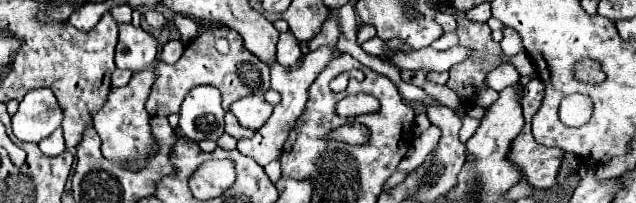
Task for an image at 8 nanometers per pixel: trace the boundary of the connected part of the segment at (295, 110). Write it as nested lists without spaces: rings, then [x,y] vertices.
[[[324,45],[324,47],[318,47],[316,51],[308,53],[302,57],[302,61],[298,63],[298,67],[294,69],[284,69],[282,65],[274,63],[270,67],[270,75],[272,75],[272,89],[278,91],[282,95],[282,101],[274,107],[274,113],[270,115],[270,119],[264,123],[264,127],[260,127],[252,139],[246,139],[246,141],[238,141],[238,151],[242,155],[248,155],[252,157],[256,163],[260,163],[260,167],[266,167],[270,161],[276,161],[280,155],[282,155],[282,147],[288,139],[288,133],[290,133],[290,127],[294,127],[296,119],[302,115],[306,103],[308,103],[308,87],[312,85],[312,81],[316,79],[316,75],[332,61],[340,55],[342,51],[338,47],[332,47],[332,45]]]

